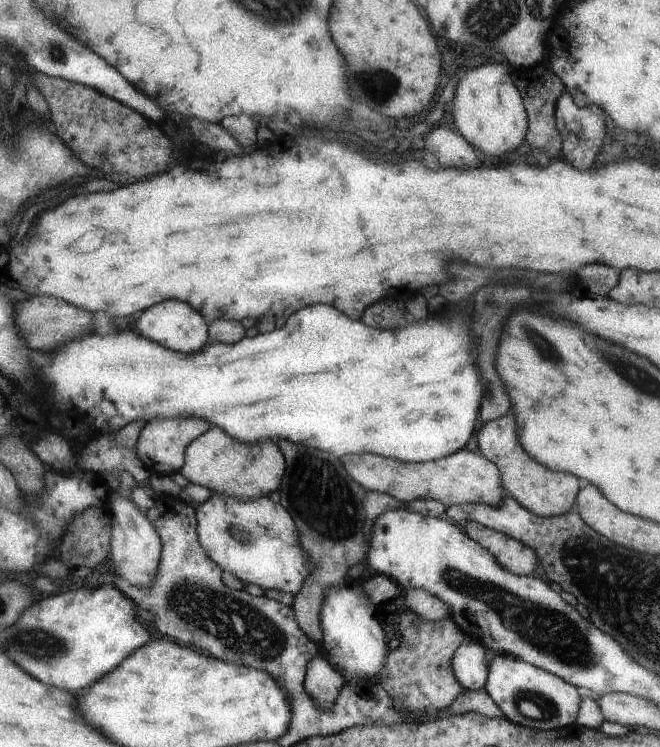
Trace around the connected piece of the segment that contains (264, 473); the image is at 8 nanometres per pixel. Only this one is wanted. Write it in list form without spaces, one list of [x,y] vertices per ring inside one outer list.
[[[213,425],[186,447],[184,464],[178,472],[189,483],[247,501],[267,496],[267,492],[278,488],[285,471],[286,460],[271,440],[243,443]]]

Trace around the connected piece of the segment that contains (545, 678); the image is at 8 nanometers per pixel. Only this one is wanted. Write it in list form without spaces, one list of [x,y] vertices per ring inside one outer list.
[[[493,655],[484,690],[502,710],[507,721],[535,730],[567,728],[567,724],[575,721],[579,708],[575,686],[510,655]]]

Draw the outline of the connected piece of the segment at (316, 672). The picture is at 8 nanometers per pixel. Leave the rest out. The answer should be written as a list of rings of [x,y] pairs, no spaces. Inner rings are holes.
[[[314,655],[306,663],[305,688],[306,692],[314,698],[314,701],[322,708],[334,703],[337,688],[343,687],[343,676],[337,667],[333,666],[325,656]]]

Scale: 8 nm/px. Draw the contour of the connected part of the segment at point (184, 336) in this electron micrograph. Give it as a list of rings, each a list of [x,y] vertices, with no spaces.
[[[165,300],[151,310],[143,310],[141,316],[137,318],[137,330],[141,336],[151,338],[152,342],[158,343],[167,349],[181,353],[191,353],[200,351],[209,341],[209,324],[203,320],[199,312],[195,312],[189,304],[177,302],[177,300]]]

